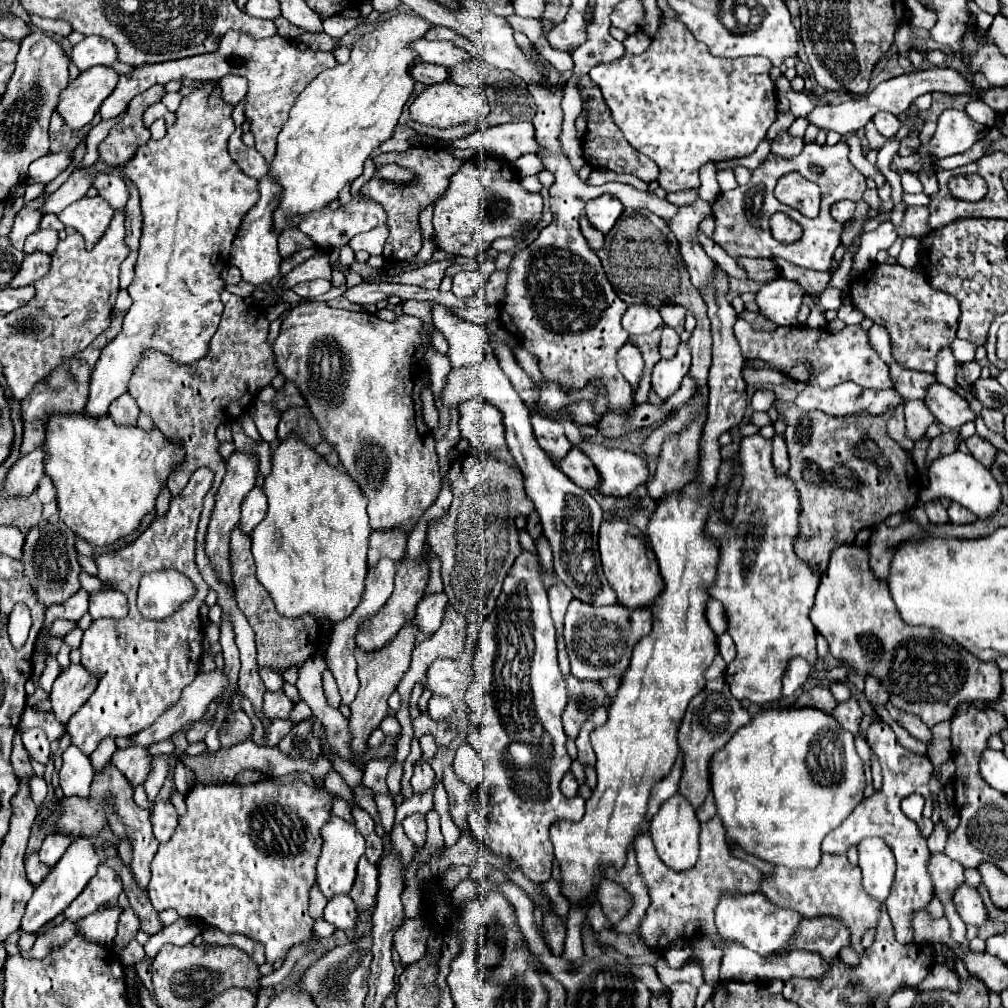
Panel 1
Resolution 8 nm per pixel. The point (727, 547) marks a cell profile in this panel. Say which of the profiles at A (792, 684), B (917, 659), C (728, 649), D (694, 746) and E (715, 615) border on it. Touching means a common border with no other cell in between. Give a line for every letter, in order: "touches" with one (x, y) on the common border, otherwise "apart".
A: touches (786, 669)
B: touches (813, 604)
C: touches (735, 646)
D: touches (732, 695)
E: touches (725, 611)

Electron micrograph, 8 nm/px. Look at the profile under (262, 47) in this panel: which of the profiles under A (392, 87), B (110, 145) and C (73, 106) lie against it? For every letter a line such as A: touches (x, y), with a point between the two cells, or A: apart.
A: touches (293, 106)
B: touches (141, 93)
C: touches (109, 94)

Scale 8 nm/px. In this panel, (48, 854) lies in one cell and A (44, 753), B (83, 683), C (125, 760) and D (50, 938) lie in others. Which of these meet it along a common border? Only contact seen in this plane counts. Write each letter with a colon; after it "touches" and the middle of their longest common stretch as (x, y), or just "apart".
A: apart
B: apart
C: apart
D: apart

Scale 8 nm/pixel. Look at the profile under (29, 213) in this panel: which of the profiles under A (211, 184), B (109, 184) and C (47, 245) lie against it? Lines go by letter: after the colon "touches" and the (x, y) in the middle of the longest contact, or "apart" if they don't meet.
A: touches (43, 204)
B: apart
C: touches (27, 238)

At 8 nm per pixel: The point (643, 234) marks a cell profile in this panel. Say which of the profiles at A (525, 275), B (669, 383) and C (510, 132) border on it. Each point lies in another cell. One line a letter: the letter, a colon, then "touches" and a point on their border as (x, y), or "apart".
A: touches (607, 276)
B: touches (690, 355)
C: apart

